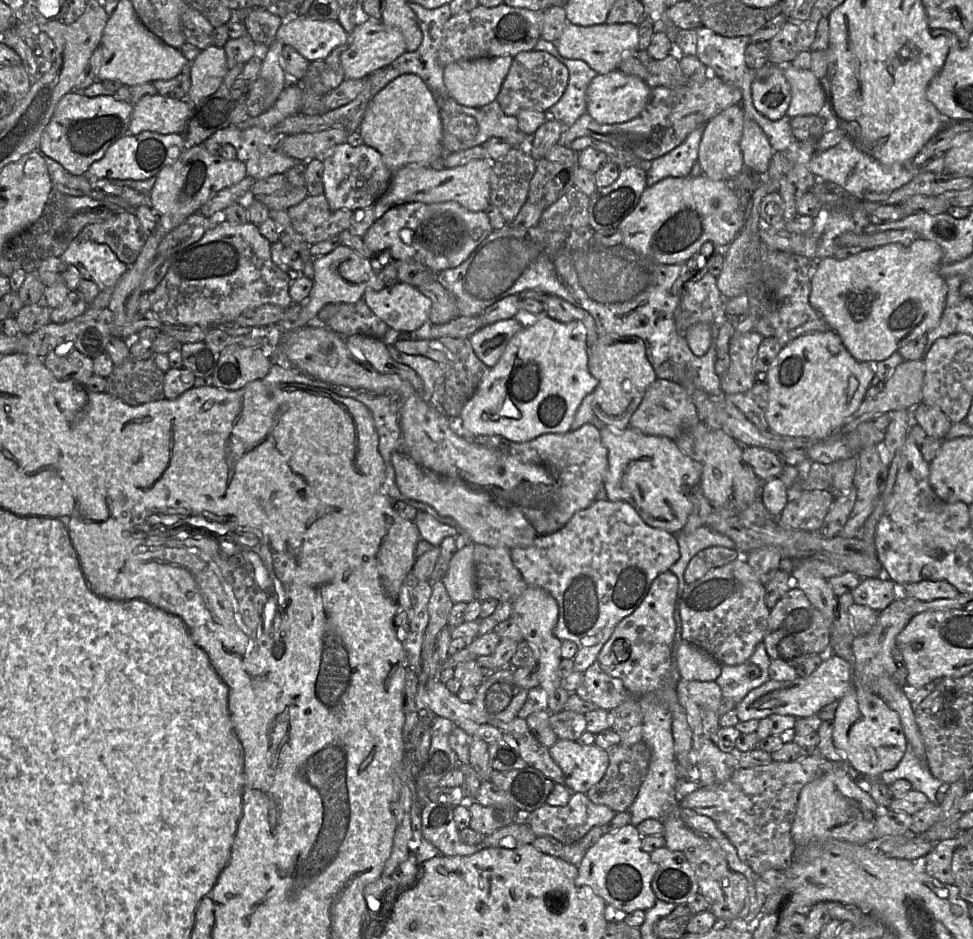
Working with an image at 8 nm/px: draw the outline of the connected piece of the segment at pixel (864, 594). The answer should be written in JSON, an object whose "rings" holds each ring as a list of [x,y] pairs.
{"rings":[[[885,576],[862,578],[851,594],[854,603],[878,612],[886,609],[900,594],[900,587]]]}

